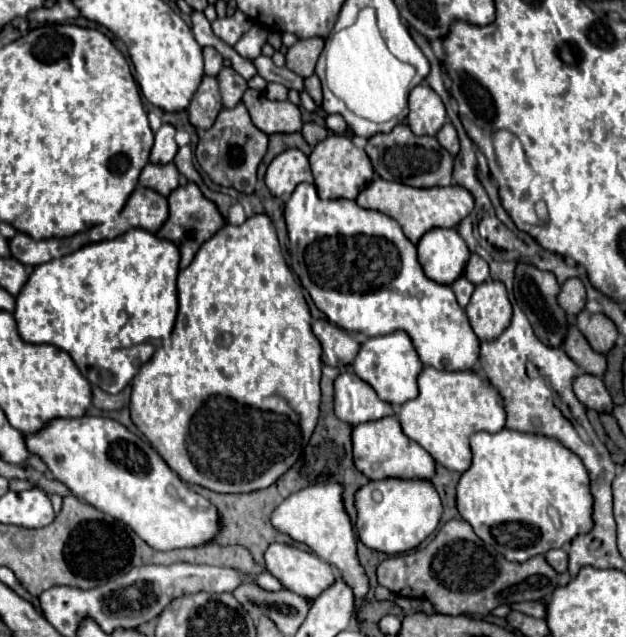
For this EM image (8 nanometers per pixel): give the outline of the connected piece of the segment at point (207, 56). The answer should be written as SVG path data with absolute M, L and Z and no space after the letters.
M205 47L203 49L203 59L205 59L205 75L217 77L217 73L223 67L223 57L213 47Z

